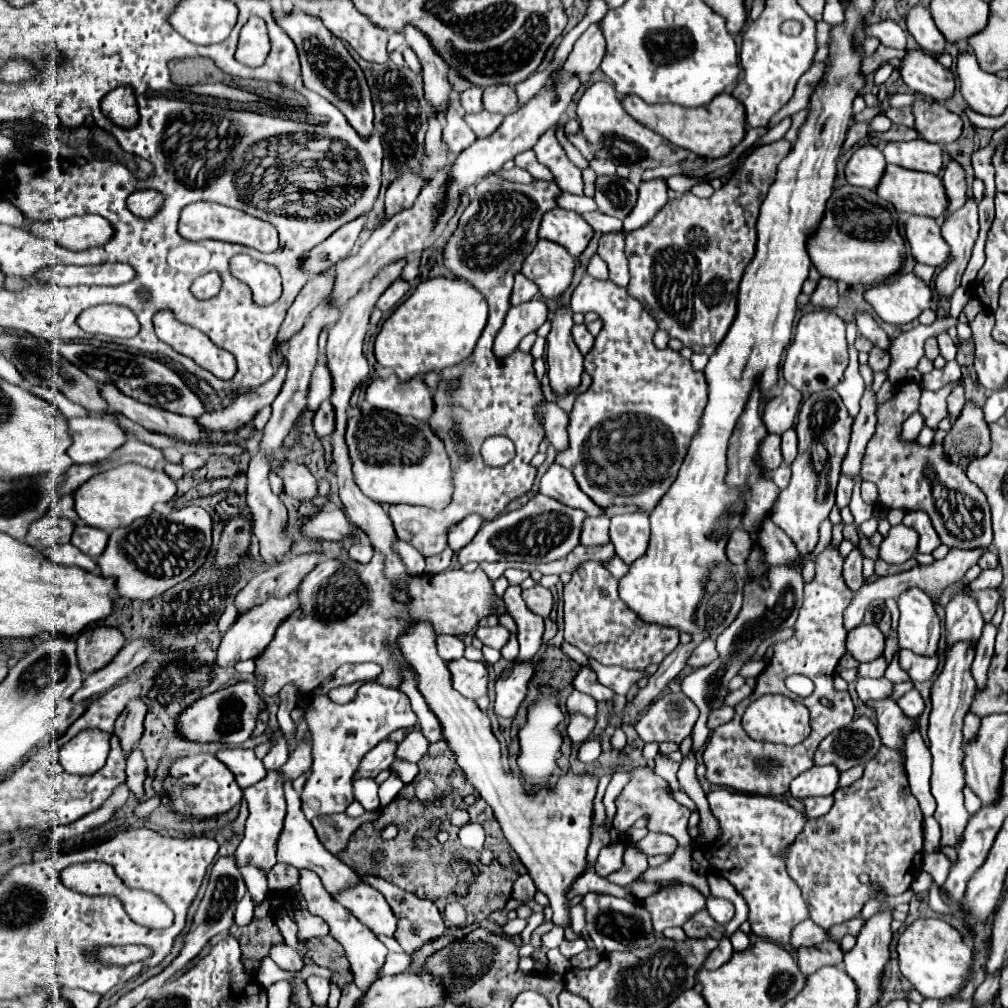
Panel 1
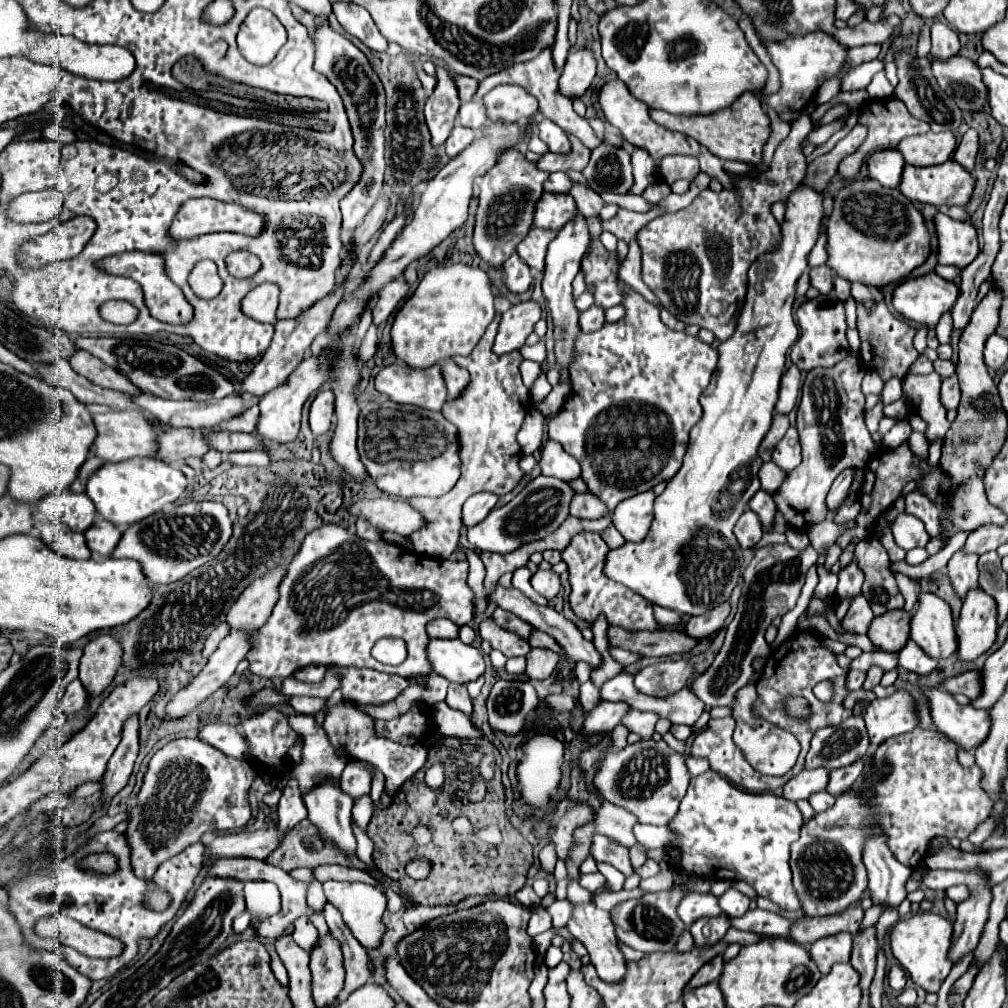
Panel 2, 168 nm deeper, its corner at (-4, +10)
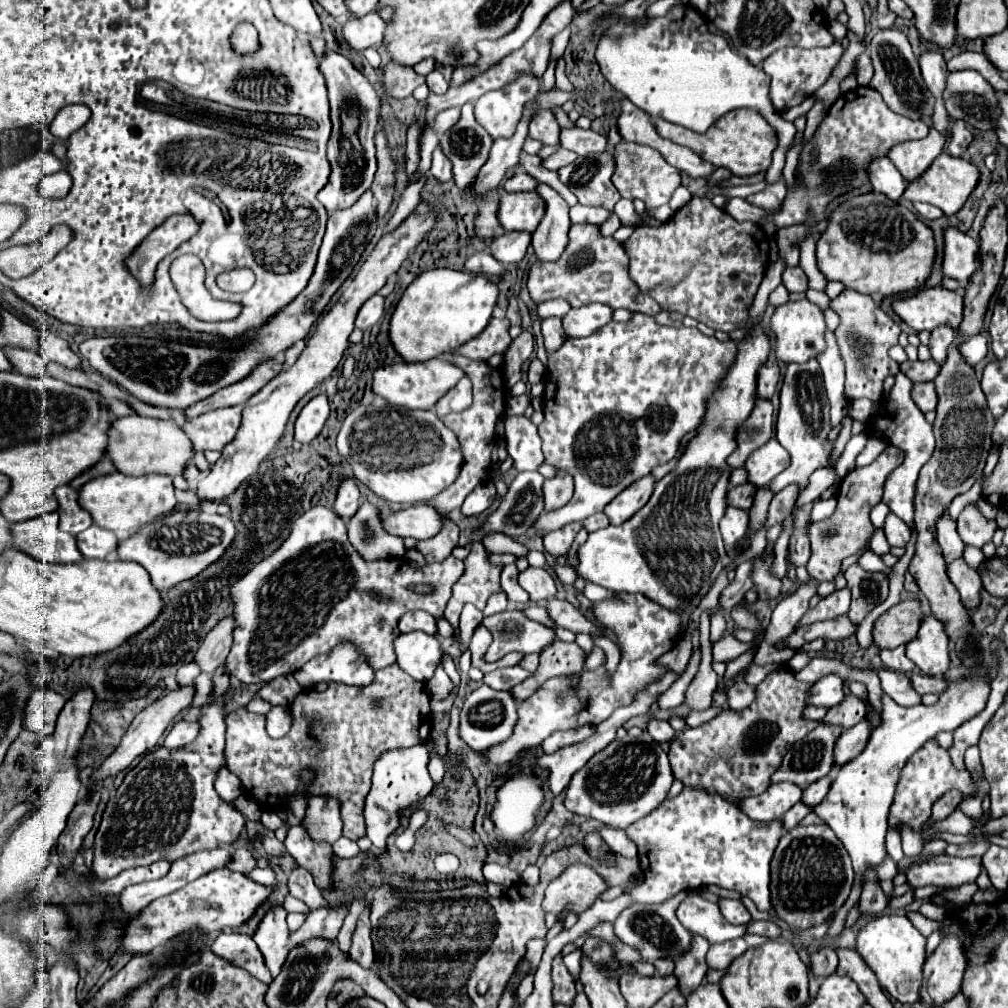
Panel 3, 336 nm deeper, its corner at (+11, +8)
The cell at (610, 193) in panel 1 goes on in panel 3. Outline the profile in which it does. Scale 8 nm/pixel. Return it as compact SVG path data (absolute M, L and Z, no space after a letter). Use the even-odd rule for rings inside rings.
M593 153L587 157L577 157L573 163L561 167L559 177L563 185L575 193L581 205L605 207L611 211L621 199L611 183L613 171L615 163L611 153Z

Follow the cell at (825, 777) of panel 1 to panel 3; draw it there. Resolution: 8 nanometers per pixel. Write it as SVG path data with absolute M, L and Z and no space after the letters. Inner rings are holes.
M773 783L769 785L769 789L757 797L747 797L745 801L737 801L737 807L751 819L757 823L771 823L771 821L779 821L785 811L789 807L793 807L797 801L801 801L801 789L797 785L791 783Z

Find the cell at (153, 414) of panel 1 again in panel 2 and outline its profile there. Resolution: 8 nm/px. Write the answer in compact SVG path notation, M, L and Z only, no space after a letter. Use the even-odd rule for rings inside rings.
M78 351L78 353L70 359L70 365L72 365L72 369L74 369L78 375L90 379L92 383L96 383L96 385L100 385L100 387L104 387L104 389L122 391L122 393L126 393L128 397L132 397L132 395L142 395L142 391L140 391L136 385L132 385L124 375L120 375L116 369L108 367L106 363L102 363L100 359L92 357L92 355L86 353L86 351Z

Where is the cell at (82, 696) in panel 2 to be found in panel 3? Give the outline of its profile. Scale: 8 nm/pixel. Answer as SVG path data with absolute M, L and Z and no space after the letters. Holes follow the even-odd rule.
M53 689L33 691L23 713L23 729L37 733L39 737L49 737L55 729L59 711L65 705L65 697Z

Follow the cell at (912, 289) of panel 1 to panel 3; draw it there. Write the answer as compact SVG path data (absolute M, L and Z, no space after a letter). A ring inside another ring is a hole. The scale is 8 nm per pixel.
M945 287L921 289L919 293L893 303L893 309L917 333L933 331L941 325L957 331L963 321L963 297Z

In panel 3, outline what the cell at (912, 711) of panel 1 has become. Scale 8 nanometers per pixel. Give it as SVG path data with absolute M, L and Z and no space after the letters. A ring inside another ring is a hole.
M865 719L861 723L853 725L851 729L843 731L835 745L835 757L833 757L835 763L833 765L841 767L841 765L849 763L853 757L857 757L861 753L861 749L865 749L869 735L871 735L871 725Z

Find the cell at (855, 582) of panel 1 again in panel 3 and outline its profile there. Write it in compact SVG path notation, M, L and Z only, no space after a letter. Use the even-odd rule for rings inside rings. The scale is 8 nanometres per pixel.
M845 587L841 591L835 591L829 597L821 599L819 605L813 611L805 613L799 623L809 625L809 623L815 623L815 621L821 621L821 619L833 619L833 615L847 615L849 613L849 603L851 603L851 593Z

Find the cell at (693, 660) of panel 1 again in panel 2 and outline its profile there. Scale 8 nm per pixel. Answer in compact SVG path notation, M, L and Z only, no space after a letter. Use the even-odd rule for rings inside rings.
M618 627L608 629L608 641L612 647L628 649L634 653L640 653L644 657L668 657L676 653L692 651L698 641L688 637L680 631L640 631L640 633L628 633Z

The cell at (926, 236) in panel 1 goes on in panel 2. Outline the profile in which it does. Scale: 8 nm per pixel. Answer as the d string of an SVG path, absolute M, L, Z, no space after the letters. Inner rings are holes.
M944 213L934 215L938 237L938 263L964 269L978 255L978 235L970 223L960 223Z

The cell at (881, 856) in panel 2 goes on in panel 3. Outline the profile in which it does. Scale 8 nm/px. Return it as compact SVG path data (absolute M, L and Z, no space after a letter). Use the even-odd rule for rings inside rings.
M983 675L951 683L947 691L939 695L939 701L931 707L901 707L891 697L883 697L881 725L871 731L865 751L837 771L837 777L833 779L829 793L819 805L813 807L813 813L821 817L845 845L853 859L853 869L857 873L863 875L867 865L879 867L879 863L885 857L889 807L893 803L895 787L899 781L899 773L905 767L905 761L937 733L955 731L959 725L981 713L987 705L987 697L989 681Z

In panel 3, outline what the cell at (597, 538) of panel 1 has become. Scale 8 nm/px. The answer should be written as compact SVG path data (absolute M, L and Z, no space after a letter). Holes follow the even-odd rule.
M557 471L555 477L545 479L543 483L543 497L545 497L545 511L555 511L569 503L573 497L573 477L569 473Z

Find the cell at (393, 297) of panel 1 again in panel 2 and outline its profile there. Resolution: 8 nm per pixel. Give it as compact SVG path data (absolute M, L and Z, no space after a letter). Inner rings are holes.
M400 277L400 279L396 279L396 283L388 283L388 287L384 287L384 291L380 291L378 301L376 301L376 305L374 305L374 311L372 311L376 325L384 323L384 321L390 317L390 313L392 313L392 311L398 307L398 303L406 297L408 289L410 289L410 285L406 283L404 277Z

